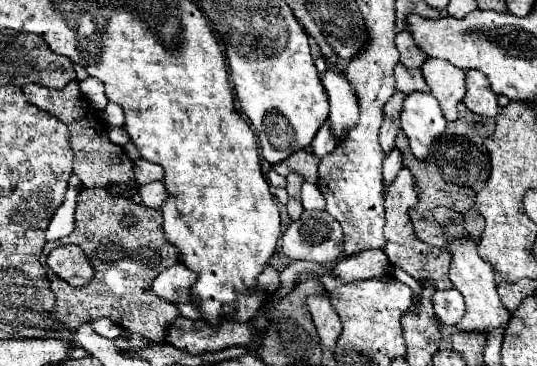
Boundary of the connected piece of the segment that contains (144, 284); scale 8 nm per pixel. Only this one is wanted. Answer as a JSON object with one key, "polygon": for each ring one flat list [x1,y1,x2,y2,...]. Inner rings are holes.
{"polygon":[[105,187,81,189,75,209,73,233,57,241,47,241,41,253,41,265,57,297,55,311,59,321,77,329,85,321,107,317,121,329,139,333,149,341,163,341,165,327,179,315,173,303,161,301,151,291,153,277,175,263,179,263,179,253,165,241,161,233,161,209,151,209,135,203,133,199,111,195],[129,215,135,217,135,223,125,227,123,219]]}

